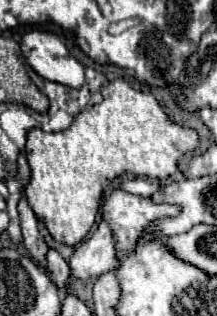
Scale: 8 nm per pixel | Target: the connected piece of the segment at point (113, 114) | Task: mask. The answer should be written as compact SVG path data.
M118 77L102 85L100 93L102 101L80 111L66 131L46 133L34 127L26 137L30 181L22 191L36 217L58 243L78 245L86 237L96 221L104 189L120 173L166 179L176 173L178 157L198 145L198 133L172 123L150 91L134 89Z

